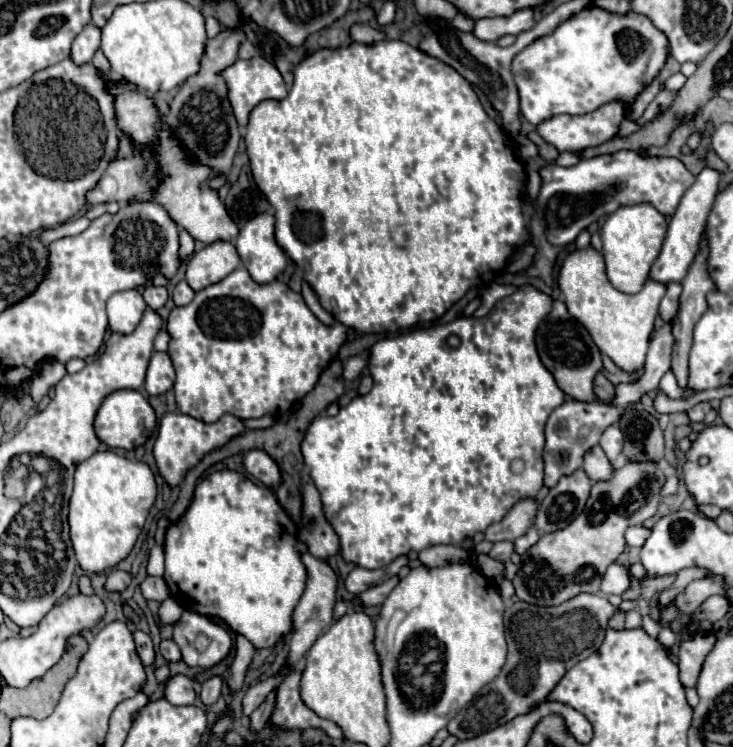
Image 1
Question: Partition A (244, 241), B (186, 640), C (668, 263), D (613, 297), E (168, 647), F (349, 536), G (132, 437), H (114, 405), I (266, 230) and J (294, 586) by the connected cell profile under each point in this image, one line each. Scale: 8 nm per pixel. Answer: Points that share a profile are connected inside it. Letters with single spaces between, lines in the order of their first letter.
A I
B
C
D
E
F
G H
J

